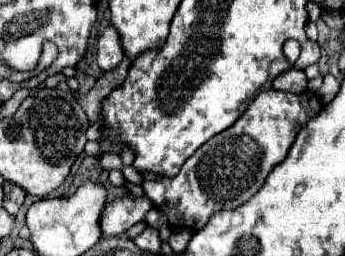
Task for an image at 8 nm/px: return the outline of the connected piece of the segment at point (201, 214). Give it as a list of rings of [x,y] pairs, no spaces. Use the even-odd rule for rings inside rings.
[[[262,90],[248,106],[248,112],[244,112],[228,132],[220,132],[220,136],[208,140],[200,152],[184,162],[178,176],[146,180],[142,190],[152,198],[154,206],[166,214],[172,228],[190,228],[198,232],[214,212],[238,208],[248,202],[262,188],[268,172],[286,158],[302,126],[320,110],[322,102],[312,92],[290,94]]]

